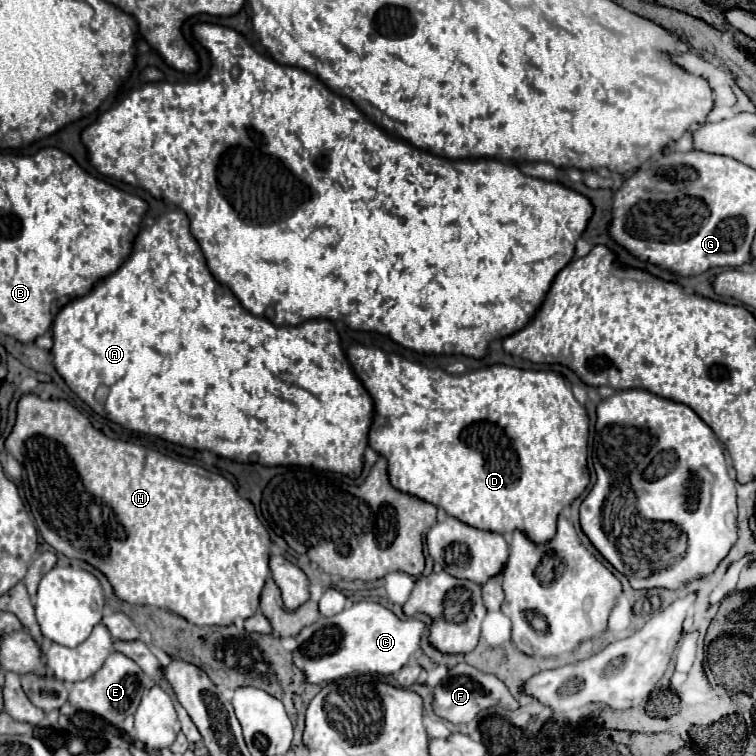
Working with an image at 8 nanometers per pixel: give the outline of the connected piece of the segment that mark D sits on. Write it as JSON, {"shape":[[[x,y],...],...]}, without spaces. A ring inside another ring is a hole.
{"shape":[[[349,346],[347,348],[347,360],[359,378],[359,382],[367,388],[369,396],[373,398],[373,422],[369,428],[369,446],[387,458],[387,470],[389,470],[389,480],[391,484],[411,496],[417,496],[437,508],[443,508],[449,516],[459,518],[461,522],[481,528],[481,530],[491,530],[491,532],[513,532],[521,530],[531,542],[543,544],[553,538],[557,530],[557,516],[559,512],[569,506],[589,484],[589,470],[587,470],[587,436],[589,436],[589,418],[585,408],[575,400],[571,392],[571,384],[567,378],[559,372],[553,370],[521,370],[505,364],[493,364],[481,370],[473,370],[467,374],[447,374],[441,368],[427,368],[423,364],[411,362],[407,358],[401,358],[397,354],[385,354],[379,348],[371,346]]]}

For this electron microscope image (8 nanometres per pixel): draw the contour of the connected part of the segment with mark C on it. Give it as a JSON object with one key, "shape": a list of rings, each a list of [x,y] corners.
{"shape":[[[355,602],[355,604],[347,606],[343,612],[329,616],[329,618],[321,616],[315,624],[303,628],[301,634],[297,636],[299,648],[293,652],[293,660],[295,660],[297,668],[301,668],[305,672],[305,678],[311,684],[333,682],[337,678],[357,676],[357,674],[391,676],[391,674],[397,674],[403,666],[407,666],[411,662],[413,654],[421,648],[419,642],[421,642],[423,632],[425,632],[425,624],[417,618],[399,620],[389,608],[385,608],[377,602]]]}

